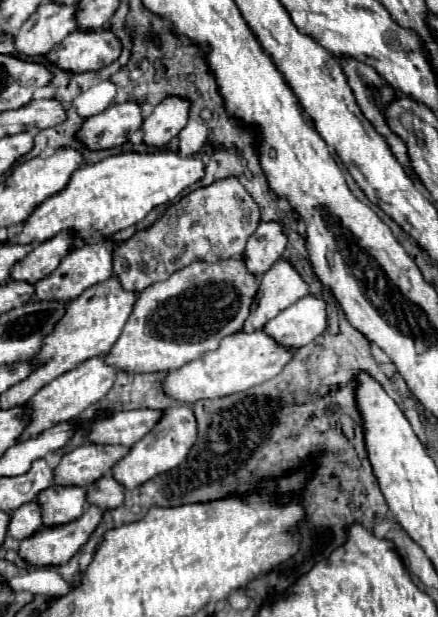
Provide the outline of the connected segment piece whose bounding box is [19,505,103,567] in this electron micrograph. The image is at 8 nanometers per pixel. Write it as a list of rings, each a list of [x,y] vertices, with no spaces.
[[[91,507],[79,519],[57,525],[57,527],[41,527],[39,533],[27,537],[19,545],[19,557],[37,567],[45,565],[65,565],[89,539],[95,527],[101,523],[103,509]]]

